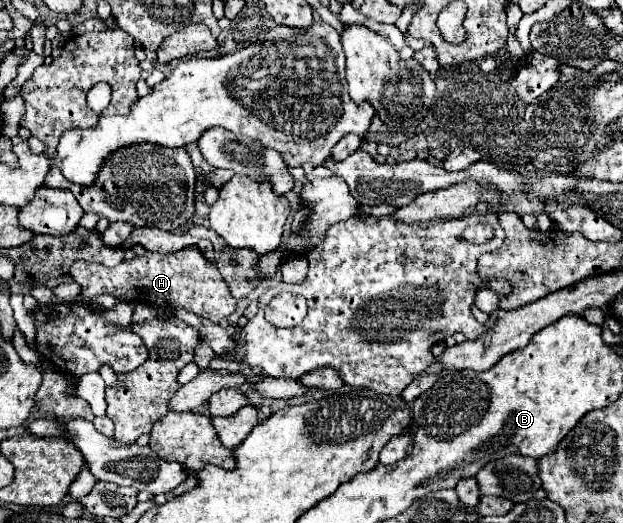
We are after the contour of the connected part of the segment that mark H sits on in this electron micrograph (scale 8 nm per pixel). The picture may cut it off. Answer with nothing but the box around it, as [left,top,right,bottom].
[71,246,237,324]

